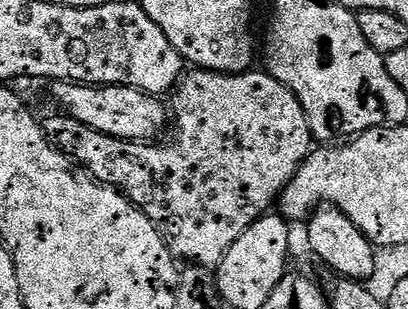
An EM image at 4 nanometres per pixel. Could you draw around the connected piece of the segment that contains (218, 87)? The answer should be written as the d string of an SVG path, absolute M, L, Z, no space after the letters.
M199 68L193 69L191 72L185 73L181 77L174 93L171 95L171 98L173 98L172 102L170 101L170 114L174 119L174 126L176 122L176 131L173 132L172 139L169 142L164 142L165 140L127 142L121 138L94 132L94 128L69 118L63 112L55 112L56 114L50 115L48 119L43 119L42 125L46 140L56 150L61 150L66 157L72 159L77 166L86 170L90 177L102 183L103 186L111 186L113 190L119 190L128 201L135 204L152 221L154 228L163 236L164 243L168 245L168 250L173 258L184 264L215 268L219 266L222 259L226 256L226 252L230 252L234 240L238 240L238 236L242 236L242 232L246 232L246 228L253 226L254 223L260 218L265 217L277 205L280 194L286 188L286 184L290 184L290 180L296 175L300 165L312 153L314 139L310 132L310 120L306 120L306 112L302 108L298 96L294 96L294 92L290 88L286 88L278 80L274 80L268 73L219 74L213 70L202 70Z

